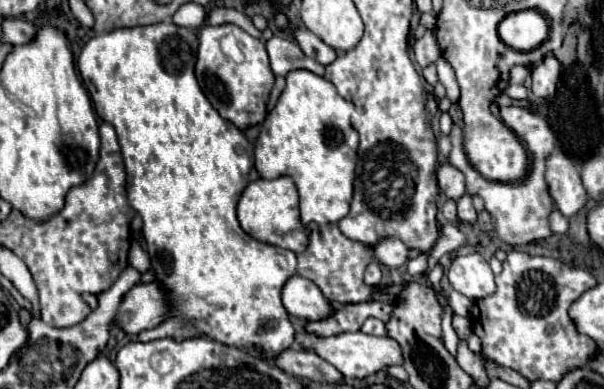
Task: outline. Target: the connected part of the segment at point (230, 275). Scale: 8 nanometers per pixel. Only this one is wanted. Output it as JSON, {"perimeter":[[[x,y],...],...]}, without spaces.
{"perimeter":[[[174,23],[124,27],[92,37],[78,61],[82,83],[90,93],[98,117],[116,129],[128,173],[128,201],[142,217],[152,269],[170,301],[170,319],[160,327],[142,331],[142,343],[172,337],[176,341],[208,335],[236,347],[262,347],[262,357],[276,357],[294,345],[294,325],[280,301],[280,289],[296,273],[294,253],[276,245],[260,243],[246,235],[236,219],[236,203],[248,185],[254,151],[236,125],[228,125],[204,97],[196,75],[196,29]]]}

